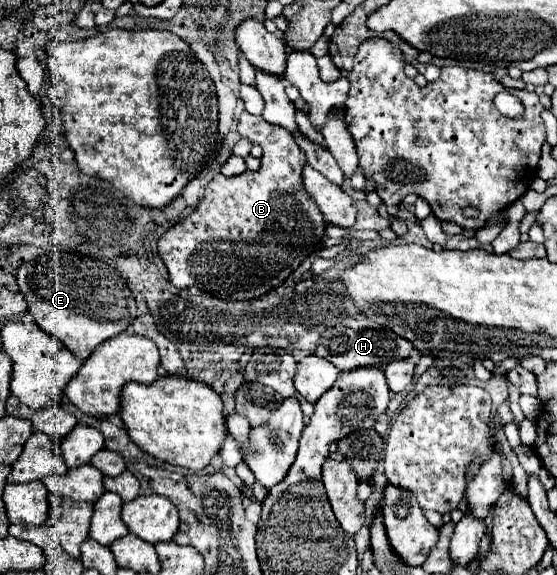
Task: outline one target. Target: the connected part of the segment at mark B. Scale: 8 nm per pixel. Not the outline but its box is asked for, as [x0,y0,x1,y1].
[157,111,325,301]

